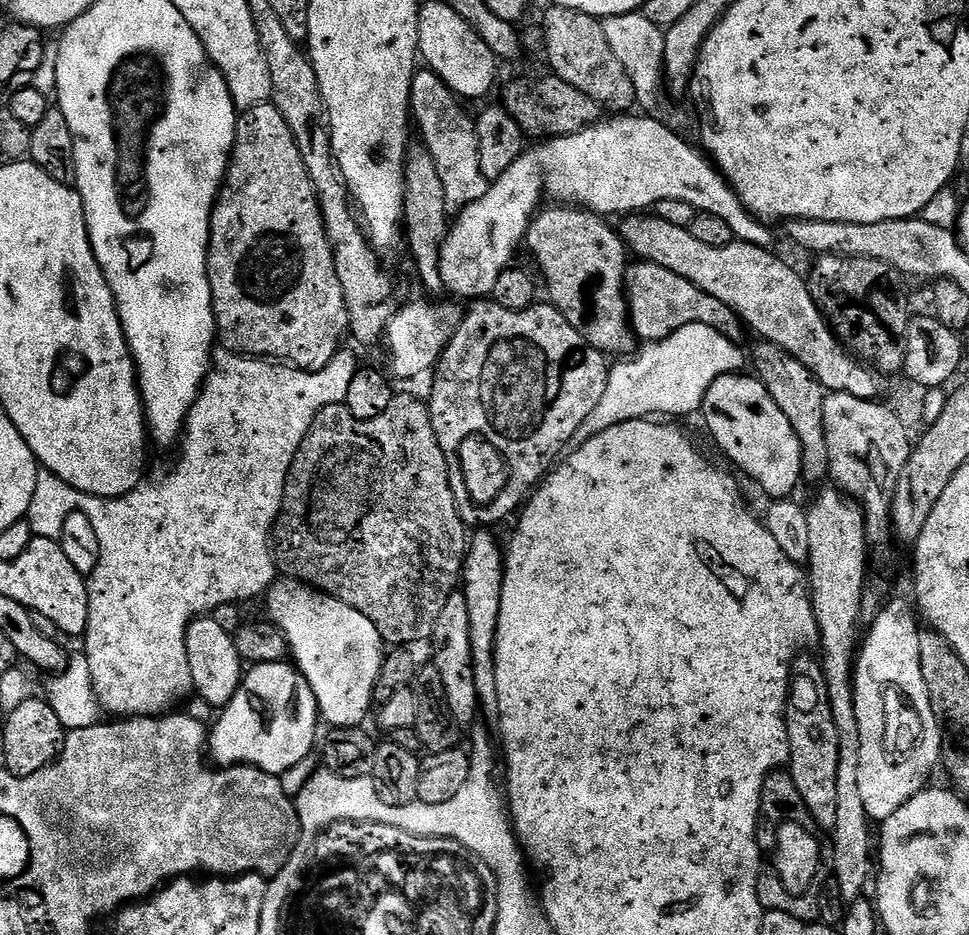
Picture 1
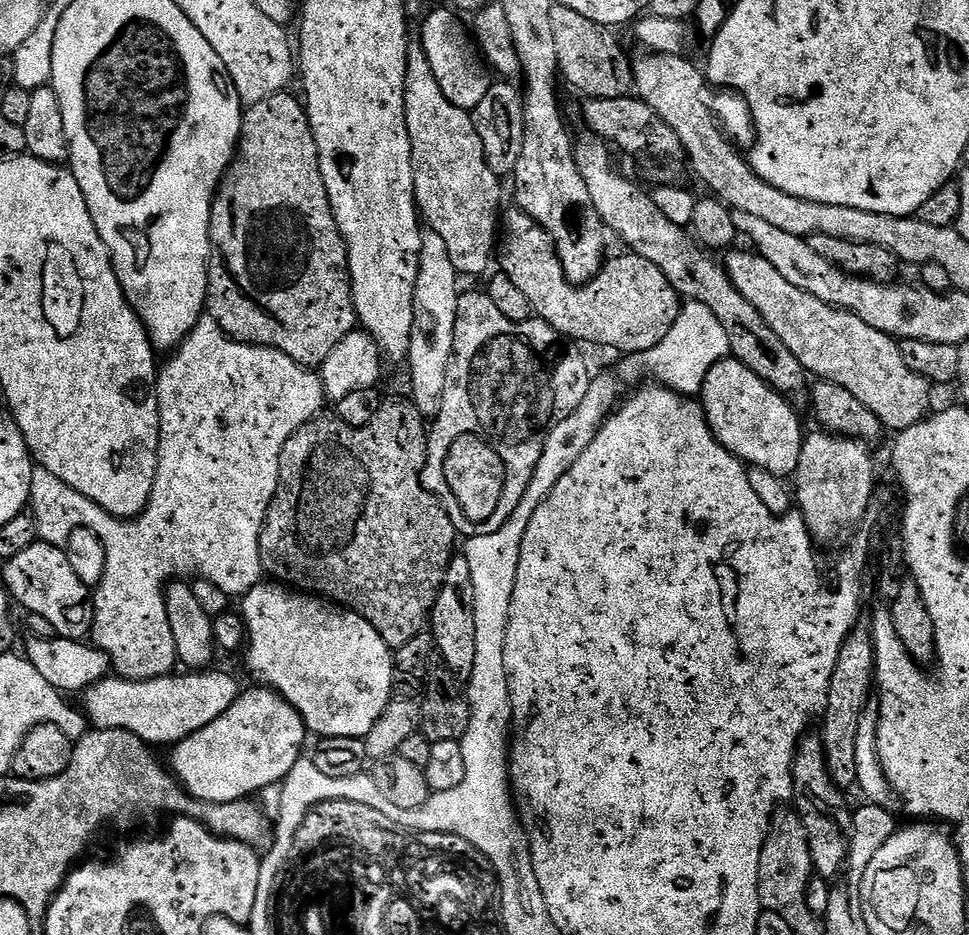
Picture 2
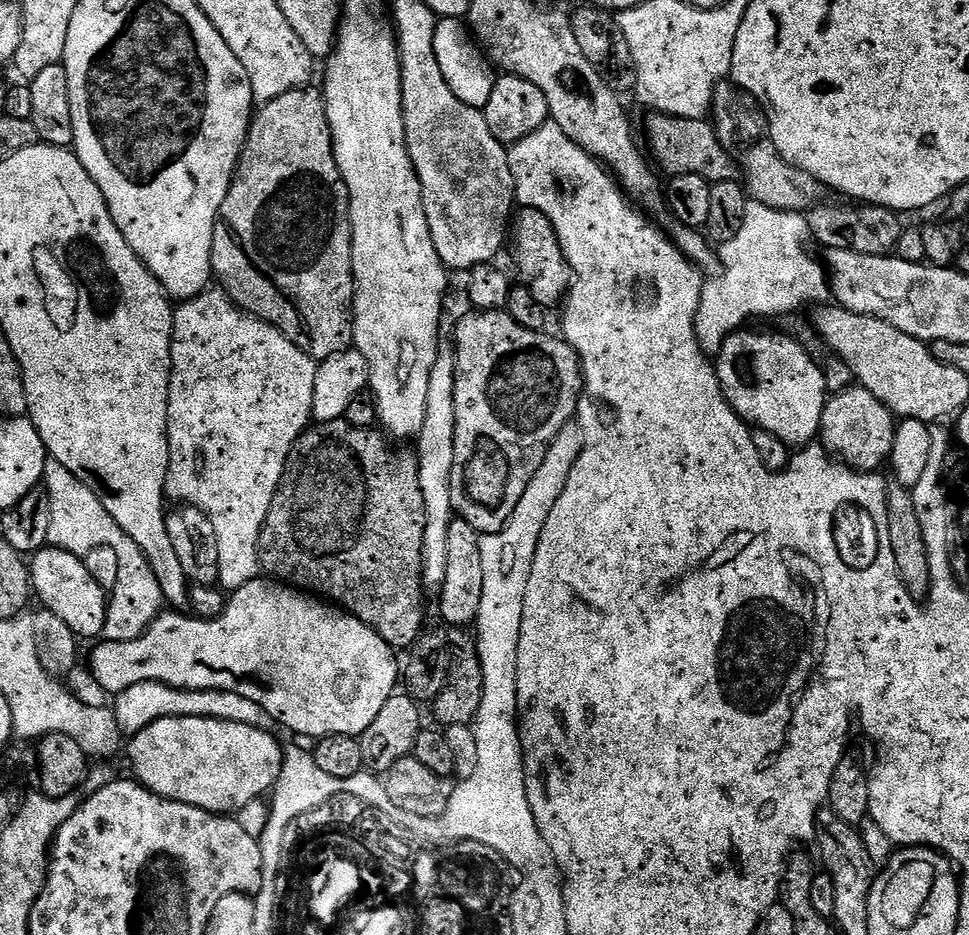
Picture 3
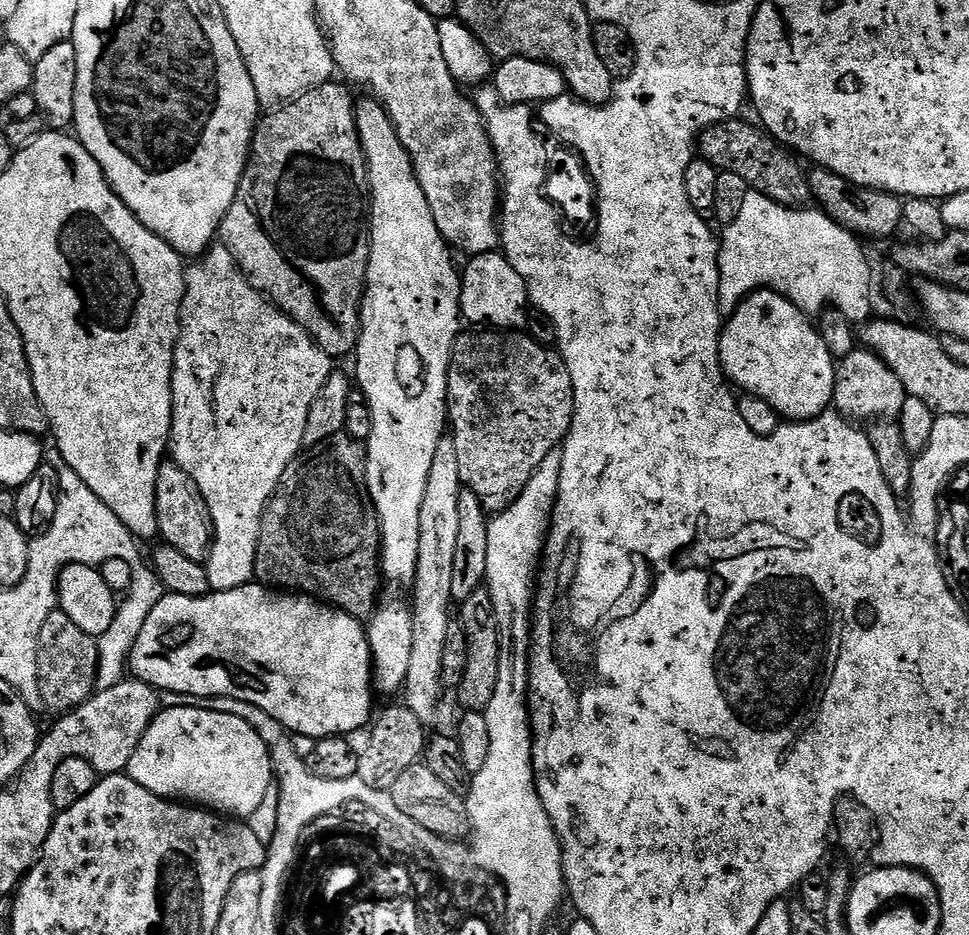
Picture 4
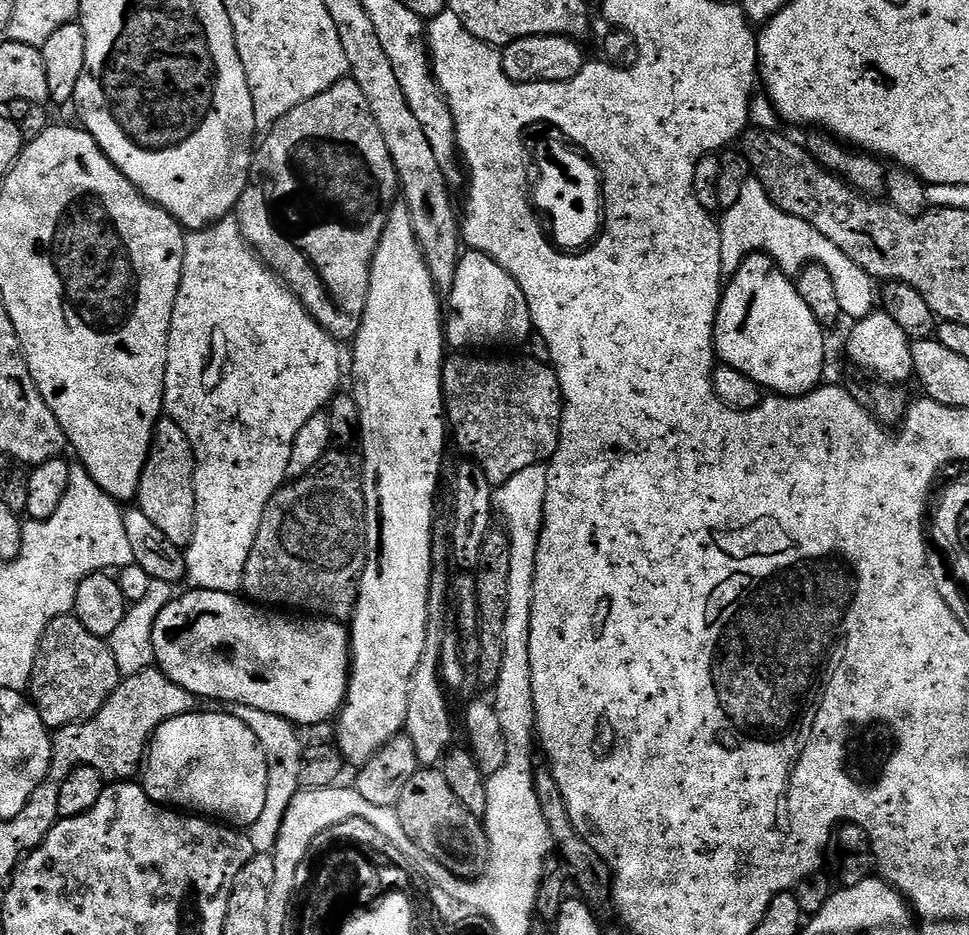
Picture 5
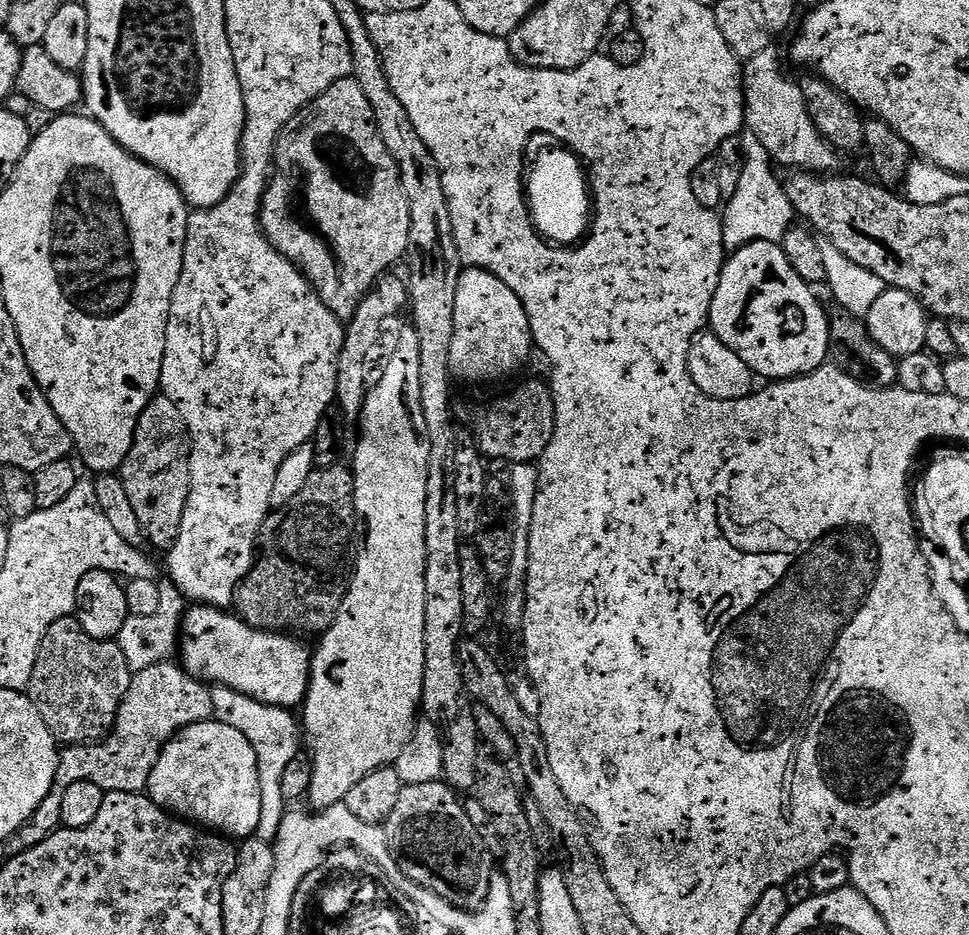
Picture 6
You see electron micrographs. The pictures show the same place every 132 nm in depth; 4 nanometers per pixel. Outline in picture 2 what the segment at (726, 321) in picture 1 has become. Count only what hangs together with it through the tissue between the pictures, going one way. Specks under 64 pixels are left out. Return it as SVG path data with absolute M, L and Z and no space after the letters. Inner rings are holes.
M517 208L509 209L511 210L505 213L502 222L502 239L500 242L500 255L502 254L502 268L501 271L503 275L508 276L514 286L518 287L518 290L522 294L526 295L532 306L533 313L541 320L547 322L557 333L563 336L565 339L569 339L575 343L586 344L596 344L598 346L606 346L614 350L620 350L624 352L623 354L635 354L638 352L645 352L646 350L653 349L654 346L660 345L666 338L667 334L670 334L670 330L673 329L674 324L676 324L678 318L681 316L681 310L683 308L684 302L677 291L676 287L666 278L666 274L662 273L662 270L658 269L658 266L654 262L650 261L648 258L642 258L640 255L633 252L625 252L614 259L612 257L605 261L604 267L602 267L599 275L589 283L584 285L572 284L568 280L568 275L565 274L564 264L561 262L560 255L556 251L556 244L553 242L553 238L548 231L545 230L534 218L530 218L525 212Z

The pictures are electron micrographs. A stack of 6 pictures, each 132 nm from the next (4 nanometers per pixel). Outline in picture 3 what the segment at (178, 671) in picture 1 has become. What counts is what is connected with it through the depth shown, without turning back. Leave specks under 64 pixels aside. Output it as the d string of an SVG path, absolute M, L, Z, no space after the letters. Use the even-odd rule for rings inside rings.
M209 287L197 294L193 300L183 301L175 309L172 317L172 381L168 387L168 473L164 491L169 501L176 500L172 502L179 502L184 506L191 505L212 517L218 534L220 584L225 589L235 590L261 575L260 532L264 529L268 511L274 502L274 494L282 482L282 474L290 450L296 445L296 440L305 432L312 420L317 365L317 361L306 355L294 342L290 342L290 338L286 338L286 334L279 332L274 325L260 320L257 316L251 316L244 309L239 308L229 298L223 287ZM49 458L44 467L43 487L50 494L50 525L48 544L83 558L98 546L109 546L118 556L118 582L110 589L104 631L104 640L134 641L156 620L164 608L164 595L158 578L150 568L141 547L130 538L118 522L102 506L100 496L90 490L62 462Z

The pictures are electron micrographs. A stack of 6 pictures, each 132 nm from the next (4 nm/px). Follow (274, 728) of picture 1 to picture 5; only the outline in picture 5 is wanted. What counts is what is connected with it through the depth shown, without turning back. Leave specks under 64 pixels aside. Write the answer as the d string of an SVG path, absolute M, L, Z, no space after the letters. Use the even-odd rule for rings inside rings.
M193 710L162 722L152 733L142 763L142 787L155 804L171 806L177 810L191 809L193 813L203 814L208 818L223 818L232 826L250 826L258 822L266 803L267 769L262 746L258 738L254 738L254 730L250 730L246 722L238 722L238 718L234 718L228 710Z

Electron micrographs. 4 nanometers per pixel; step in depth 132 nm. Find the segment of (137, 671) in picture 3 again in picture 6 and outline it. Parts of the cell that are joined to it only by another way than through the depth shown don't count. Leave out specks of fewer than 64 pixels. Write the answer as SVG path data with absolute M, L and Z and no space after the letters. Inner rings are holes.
M192 606L180 624L178 660L185 672L215 686L224 684L263 704L296 710L303 705L312 673L313 653L288 634L251 628L223 608Z

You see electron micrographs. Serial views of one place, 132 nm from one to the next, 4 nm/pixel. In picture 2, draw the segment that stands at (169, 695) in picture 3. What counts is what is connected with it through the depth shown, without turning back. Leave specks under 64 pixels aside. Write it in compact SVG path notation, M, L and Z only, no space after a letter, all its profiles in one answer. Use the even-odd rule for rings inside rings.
M212 671L181 672L148 680L107 676L87 689L82 706L93 729L125 729L150 746L174 746L216 721L240 696L242 686L234 677Z

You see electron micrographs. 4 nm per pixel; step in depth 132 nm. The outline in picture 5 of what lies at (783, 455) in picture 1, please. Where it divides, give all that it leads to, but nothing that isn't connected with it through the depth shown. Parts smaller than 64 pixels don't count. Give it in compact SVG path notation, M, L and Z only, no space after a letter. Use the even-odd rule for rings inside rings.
M766 255L747 256L739 270L723 285L714 329L716 355L727 367L746 374L746 378L769 393L805 396L807 392L821 387L823 380L820 379L824 376L824 334L825 329L799 296L793 277Z

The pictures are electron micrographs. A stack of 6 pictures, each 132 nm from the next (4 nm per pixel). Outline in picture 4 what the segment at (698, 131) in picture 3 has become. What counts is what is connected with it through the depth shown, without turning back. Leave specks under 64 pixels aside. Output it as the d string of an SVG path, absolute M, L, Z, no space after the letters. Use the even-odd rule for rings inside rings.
M744 118L711 124L700 134L699 159L710 162L720 172L739 174L751 191L774 202L789 206L807 205L813 199L813 194L805 169L800 169L801 161L763 127L753 124L747 124Z

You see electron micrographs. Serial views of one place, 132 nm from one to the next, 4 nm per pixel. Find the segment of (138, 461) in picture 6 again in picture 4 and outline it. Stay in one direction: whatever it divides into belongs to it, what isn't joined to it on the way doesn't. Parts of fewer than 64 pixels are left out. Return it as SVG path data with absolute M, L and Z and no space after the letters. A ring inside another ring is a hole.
M165 462L158 470L156 514L159 539L165 545L178 550L186 558L207 561L212 547L212 517L208 515L208 506L204 503L194 478L190 478L190 474L186 474L186 470L182 470L174 462Z

